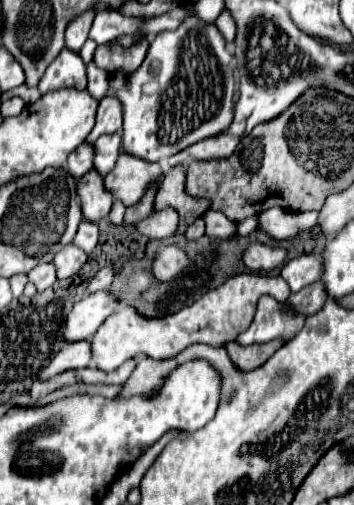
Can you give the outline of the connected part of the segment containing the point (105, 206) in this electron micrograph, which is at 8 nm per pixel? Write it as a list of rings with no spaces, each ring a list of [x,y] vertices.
[[[93,168],[77,182],[79,198],[83,206],[83,216],[89,222],[99,222],[105,218],[113,204],[113,194],[105,188],[103,176]]]

